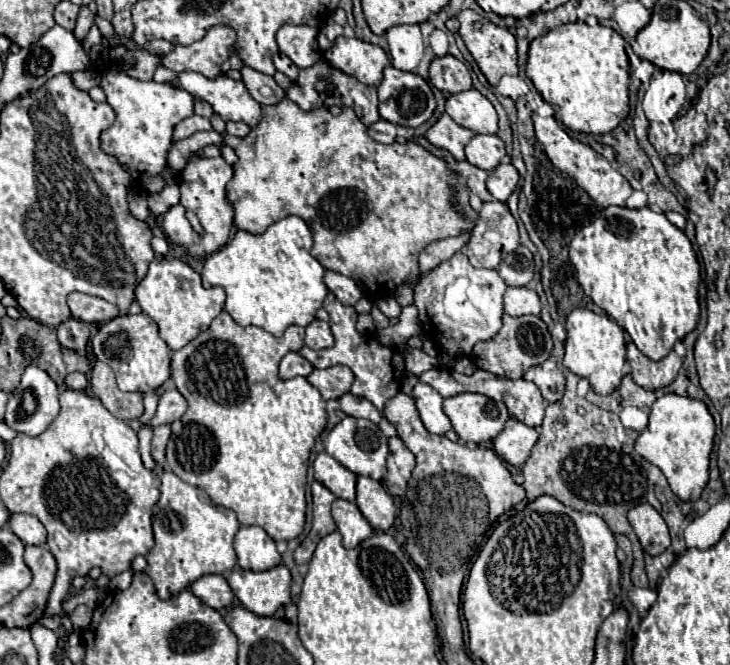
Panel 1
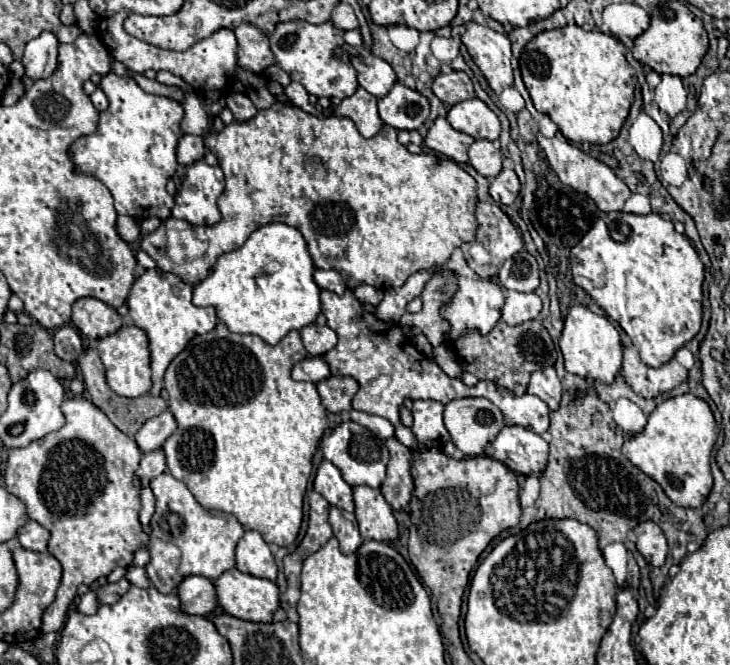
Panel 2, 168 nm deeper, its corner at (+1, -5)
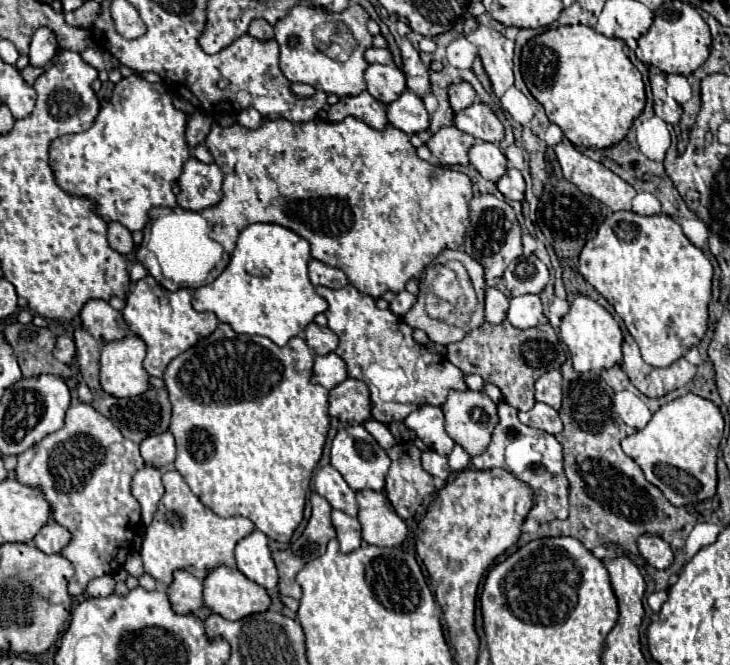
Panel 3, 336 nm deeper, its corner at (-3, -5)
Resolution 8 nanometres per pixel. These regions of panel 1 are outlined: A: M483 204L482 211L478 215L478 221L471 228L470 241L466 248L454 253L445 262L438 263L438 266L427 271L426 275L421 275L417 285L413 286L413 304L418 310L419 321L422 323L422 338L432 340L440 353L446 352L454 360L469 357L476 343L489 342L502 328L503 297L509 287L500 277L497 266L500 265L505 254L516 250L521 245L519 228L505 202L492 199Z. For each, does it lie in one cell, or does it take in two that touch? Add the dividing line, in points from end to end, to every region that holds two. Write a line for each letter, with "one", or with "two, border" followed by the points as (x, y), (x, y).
A: two, border (464, 250), (463, 252), (467, 259), (476, 267), (496, 269)

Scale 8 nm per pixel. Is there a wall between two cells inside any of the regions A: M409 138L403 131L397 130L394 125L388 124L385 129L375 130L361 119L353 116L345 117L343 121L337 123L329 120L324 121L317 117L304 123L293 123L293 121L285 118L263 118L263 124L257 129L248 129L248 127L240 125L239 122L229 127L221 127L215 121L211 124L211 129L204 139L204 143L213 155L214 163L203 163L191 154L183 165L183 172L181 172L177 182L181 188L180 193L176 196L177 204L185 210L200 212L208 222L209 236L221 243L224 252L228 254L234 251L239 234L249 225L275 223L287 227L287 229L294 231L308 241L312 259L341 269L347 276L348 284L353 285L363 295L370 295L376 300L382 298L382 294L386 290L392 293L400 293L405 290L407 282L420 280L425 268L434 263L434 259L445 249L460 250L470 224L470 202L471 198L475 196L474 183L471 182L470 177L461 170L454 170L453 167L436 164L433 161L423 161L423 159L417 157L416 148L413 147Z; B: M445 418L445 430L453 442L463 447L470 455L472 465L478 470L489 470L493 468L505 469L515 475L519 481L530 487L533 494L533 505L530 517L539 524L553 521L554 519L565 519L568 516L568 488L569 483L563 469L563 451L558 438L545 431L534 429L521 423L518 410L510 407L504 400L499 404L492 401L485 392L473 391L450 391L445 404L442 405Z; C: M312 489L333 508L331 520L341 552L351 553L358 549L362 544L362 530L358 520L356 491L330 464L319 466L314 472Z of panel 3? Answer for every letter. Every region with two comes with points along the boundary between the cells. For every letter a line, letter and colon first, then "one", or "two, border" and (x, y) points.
A: two, border (214, 163), (220, 169), (223, 177), (221, 198), (201, 213)
B: two, border (498, 404), (497, 424), (492, 431), (488, 445), (483, 451), (472, 457)
C: two, border (333, 510), (338, 509), (357, 516)

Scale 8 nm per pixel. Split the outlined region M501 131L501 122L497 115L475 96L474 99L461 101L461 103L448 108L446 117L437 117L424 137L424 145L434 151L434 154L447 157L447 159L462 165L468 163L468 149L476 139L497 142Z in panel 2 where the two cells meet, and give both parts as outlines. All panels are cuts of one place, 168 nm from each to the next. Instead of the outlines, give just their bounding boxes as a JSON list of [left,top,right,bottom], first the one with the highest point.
[[446,96,502,142],[424,117,475,165]]

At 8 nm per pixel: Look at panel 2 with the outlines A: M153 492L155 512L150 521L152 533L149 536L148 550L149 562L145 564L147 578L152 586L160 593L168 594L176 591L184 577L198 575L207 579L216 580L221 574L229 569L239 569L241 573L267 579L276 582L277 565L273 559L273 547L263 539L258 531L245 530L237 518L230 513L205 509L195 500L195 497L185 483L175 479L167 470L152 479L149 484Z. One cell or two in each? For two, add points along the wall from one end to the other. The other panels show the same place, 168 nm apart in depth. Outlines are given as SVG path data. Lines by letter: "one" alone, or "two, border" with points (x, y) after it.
A: two, border (245, 530), (234, 548), (236, 567)

